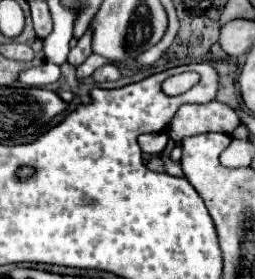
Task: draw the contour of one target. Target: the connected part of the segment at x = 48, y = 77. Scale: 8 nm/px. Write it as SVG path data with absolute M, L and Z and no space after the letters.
M45 61L43 65L39 67L33 67L33 69L27 69L21 73L19 81L29 85L29 87L45 87L49 83L55 83L59 79L61 71L57 65L51 65L49 61Z

